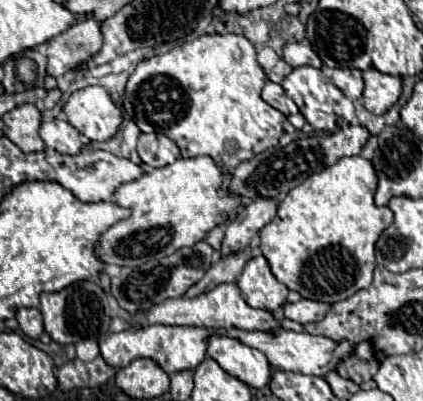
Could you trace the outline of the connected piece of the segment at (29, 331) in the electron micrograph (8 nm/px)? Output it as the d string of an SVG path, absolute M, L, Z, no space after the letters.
M21 308L17 312L17 322L23 334L33 340L37 340L43 334L43 318L39 308Z

